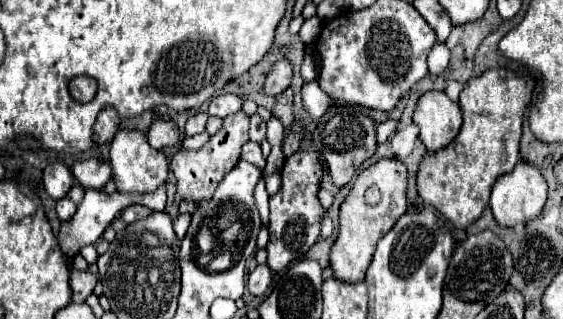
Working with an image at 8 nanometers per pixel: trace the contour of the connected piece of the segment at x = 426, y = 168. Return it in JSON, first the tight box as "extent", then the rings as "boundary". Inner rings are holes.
{"extent":[416,70,534,230],"boundary":[[[500,70],[470,78],[460,94],[464,122],[456,140],[422,158],[416,174],[418,194],[424,204],[430,204],[444,214],[456,230],[464,230],[480,218],[482,210],[488,206],[494,182],[502,174],[512,172],[520,160],[518,142],[522,134],[522,118],[532,98],[534,84],[532,76],[518,76],[512,72],[502,74]]]}

